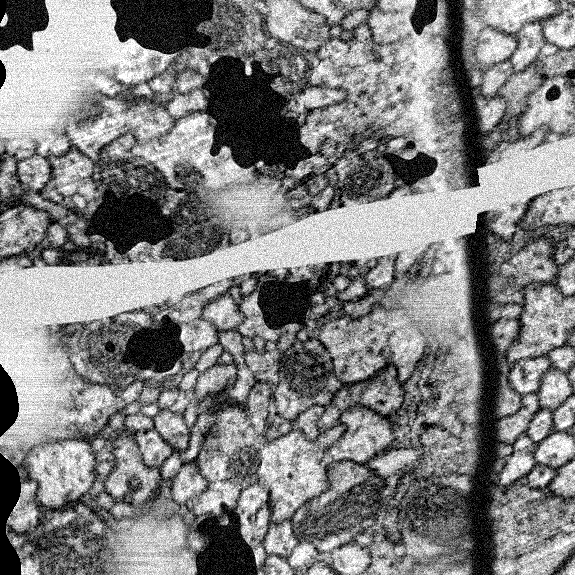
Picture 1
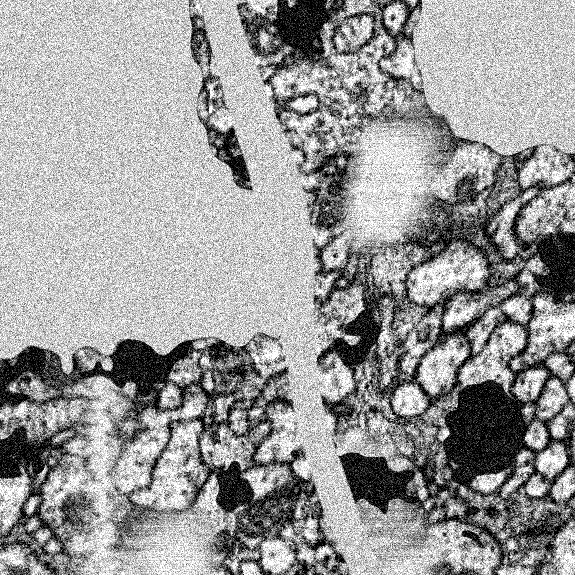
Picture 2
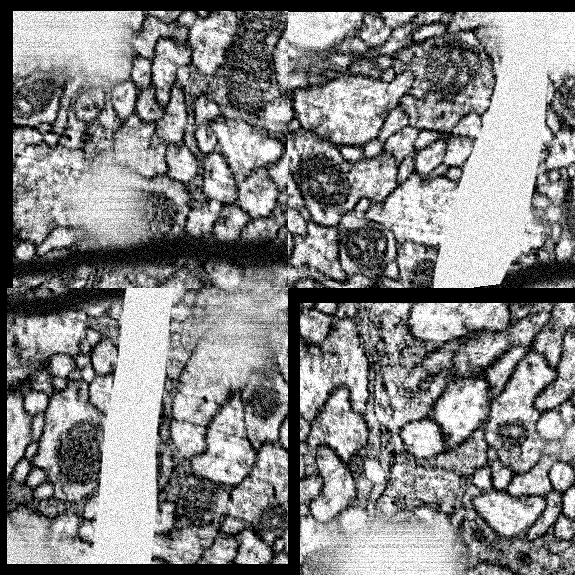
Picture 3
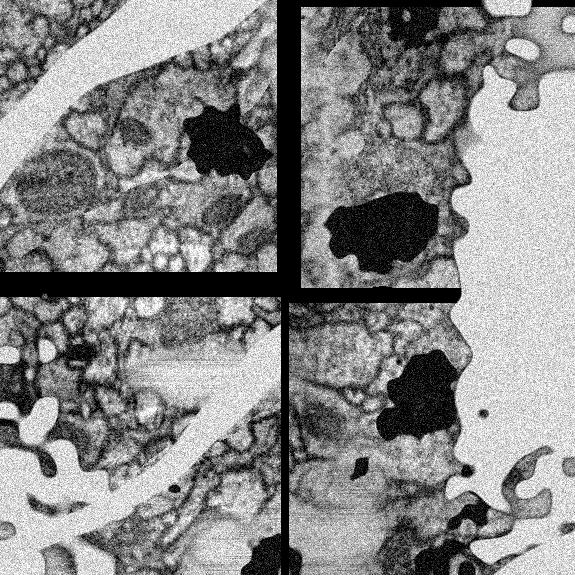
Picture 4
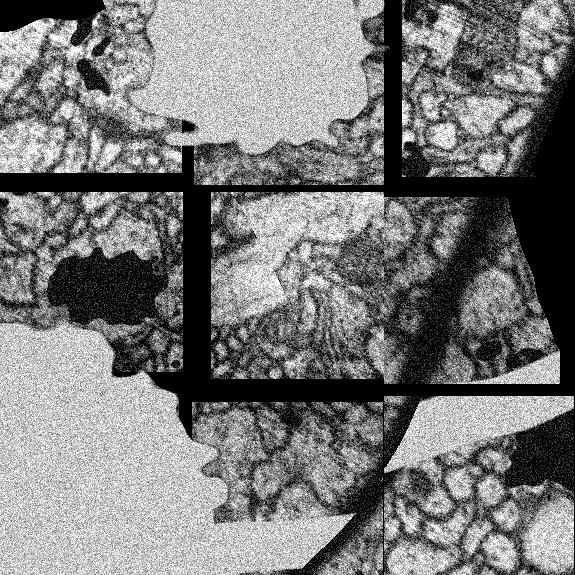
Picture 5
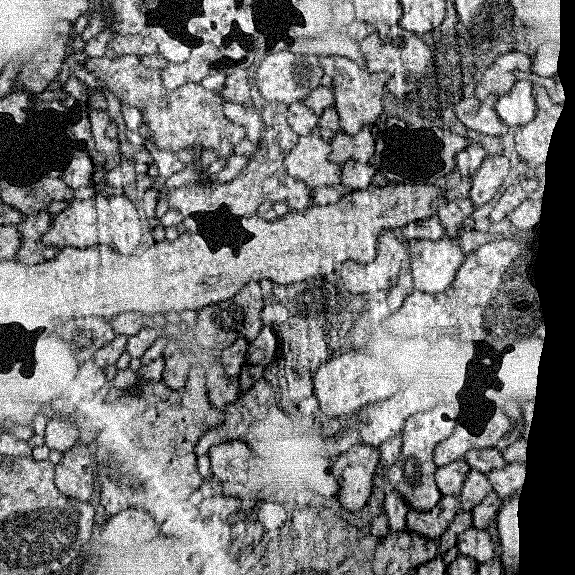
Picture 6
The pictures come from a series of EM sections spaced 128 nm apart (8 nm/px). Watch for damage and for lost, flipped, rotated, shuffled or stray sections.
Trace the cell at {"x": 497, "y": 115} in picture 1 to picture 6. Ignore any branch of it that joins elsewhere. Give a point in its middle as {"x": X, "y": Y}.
{"x": 380, "y": 275}

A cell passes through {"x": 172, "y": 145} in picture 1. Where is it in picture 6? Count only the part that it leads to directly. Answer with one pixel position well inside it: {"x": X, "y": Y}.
{"x": 100, "y": 220}

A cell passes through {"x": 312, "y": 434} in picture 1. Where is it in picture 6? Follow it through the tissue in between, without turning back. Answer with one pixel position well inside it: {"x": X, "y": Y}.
{"x": 211, "y": 486}

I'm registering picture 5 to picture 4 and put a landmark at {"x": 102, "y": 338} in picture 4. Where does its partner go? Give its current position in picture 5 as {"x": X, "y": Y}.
{"x": 378, "y": 91}

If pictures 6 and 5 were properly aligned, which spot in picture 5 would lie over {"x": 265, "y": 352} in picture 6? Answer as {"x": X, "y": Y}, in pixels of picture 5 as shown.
{"x": 307, "y": 330}

